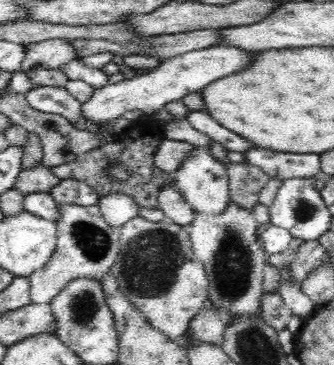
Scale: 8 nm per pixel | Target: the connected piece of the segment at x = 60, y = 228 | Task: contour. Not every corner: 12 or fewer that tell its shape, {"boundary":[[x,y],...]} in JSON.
{"boundary":[[59,203],[51,260],[30,280],[49,303],[75,278],[101,282],[120,229],[100,206]]}

